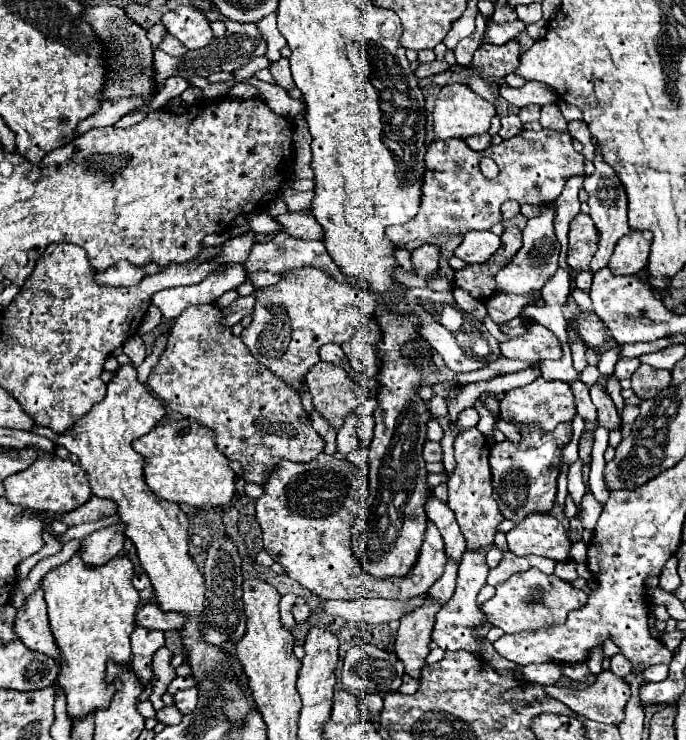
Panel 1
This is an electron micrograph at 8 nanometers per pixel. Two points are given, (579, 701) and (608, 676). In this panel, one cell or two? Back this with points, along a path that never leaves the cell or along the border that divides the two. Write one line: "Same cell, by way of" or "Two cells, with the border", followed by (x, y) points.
Same cell, by way of (596, 694)

